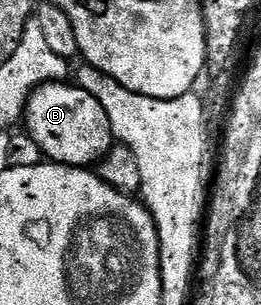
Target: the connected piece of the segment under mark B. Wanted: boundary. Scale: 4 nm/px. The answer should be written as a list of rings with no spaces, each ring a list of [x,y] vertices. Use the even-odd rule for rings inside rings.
[[[71,82],[43,84],[27,99],[25,132],[37,142],[42,155],[52,164],[86,168],[99,164],[113,145],[109,114],[85,89]]]

